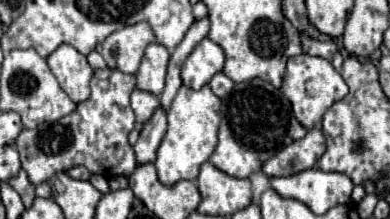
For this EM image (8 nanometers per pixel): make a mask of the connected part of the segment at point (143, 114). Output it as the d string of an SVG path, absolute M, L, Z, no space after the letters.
M136 89L130 97L130 103L132 103L132 109L136 113L136 121L138 123L144 123L152 117L152 113L156 111L156 107L160 105L160 99L152 93L144 93L140 89Z

